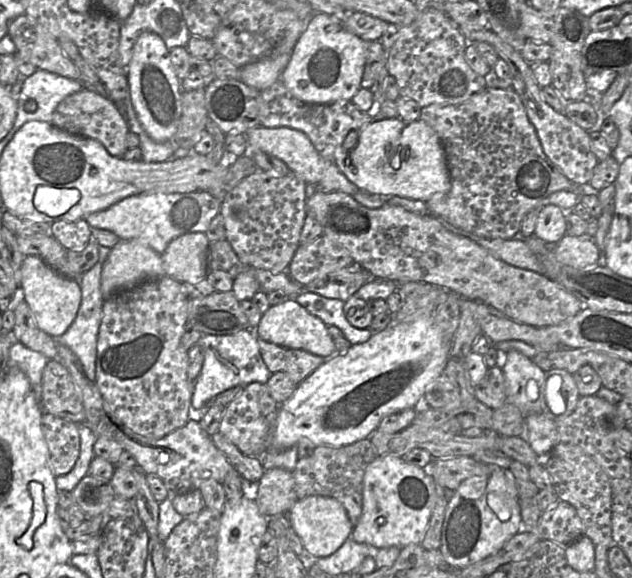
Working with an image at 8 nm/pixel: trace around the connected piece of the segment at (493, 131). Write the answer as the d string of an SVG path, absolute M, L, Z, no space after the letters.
M486 86L458 105L431 104L422 108L420 120L429 125L439 137L451 180L449 192L433 194L425 202L429 214L464 231L486 239L522 238L520 229L524 216L532 210L539 210L543 206L543 200L552 193L568 191L598 196L598 192L589 183L574 183L549 160L519 95L511 87Z

